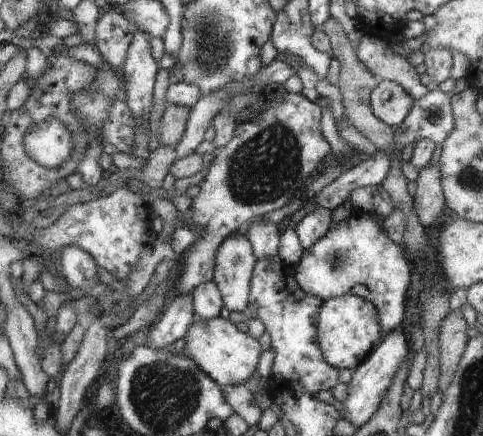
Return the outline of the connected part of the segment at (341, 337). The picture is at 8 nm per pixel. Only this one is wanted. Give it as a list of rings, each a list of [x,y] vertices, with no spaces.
[[[347,294],[323,302],[316,317],[316,341],[327,361],[337,369],[356,367],[381,341],[382,327],[375,304],[357,295]]]

